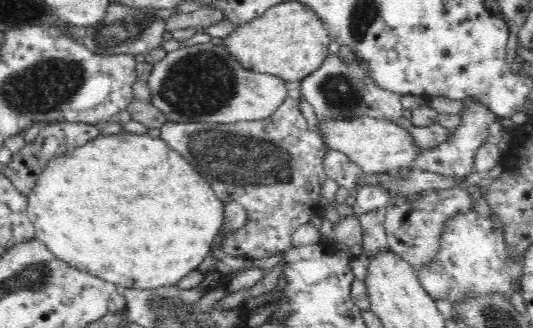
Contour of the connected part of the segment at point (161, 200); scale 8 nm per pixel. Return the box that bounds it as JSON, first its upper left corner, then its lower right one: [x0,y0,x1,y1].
[27,131,225,289]

